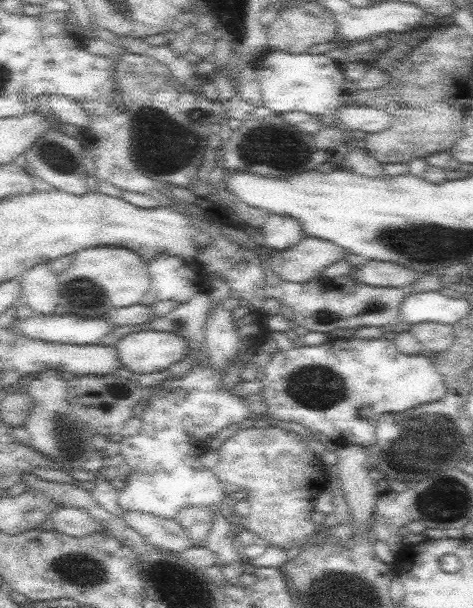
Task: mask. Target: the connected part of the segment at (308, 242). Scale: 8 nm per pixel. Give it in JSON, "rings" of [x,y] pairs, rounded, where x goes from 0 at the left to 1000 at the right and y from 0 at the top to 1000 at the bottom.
{"rings":[[[647,388],[638,396],[632,396],[630,403],[613,410],[573,413],[569,436],[575,446],[600,462],[645,469],[647,464],[655,464],[668,454],[674,454],[691,439],[702,438],[704,433],[725,428],[734,418],[729,413],[708,400]]]}

